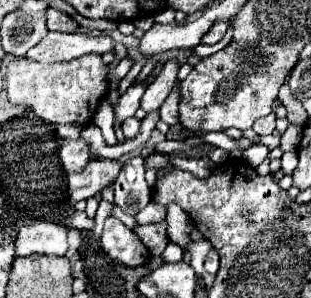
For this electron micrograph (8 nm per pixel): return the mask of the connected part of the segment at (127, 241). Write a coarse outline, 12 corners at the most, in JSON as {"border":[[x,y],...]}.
{"border":[[116,217],[106,219],[100,247],[126,267],[146,265],[150,249]]}

